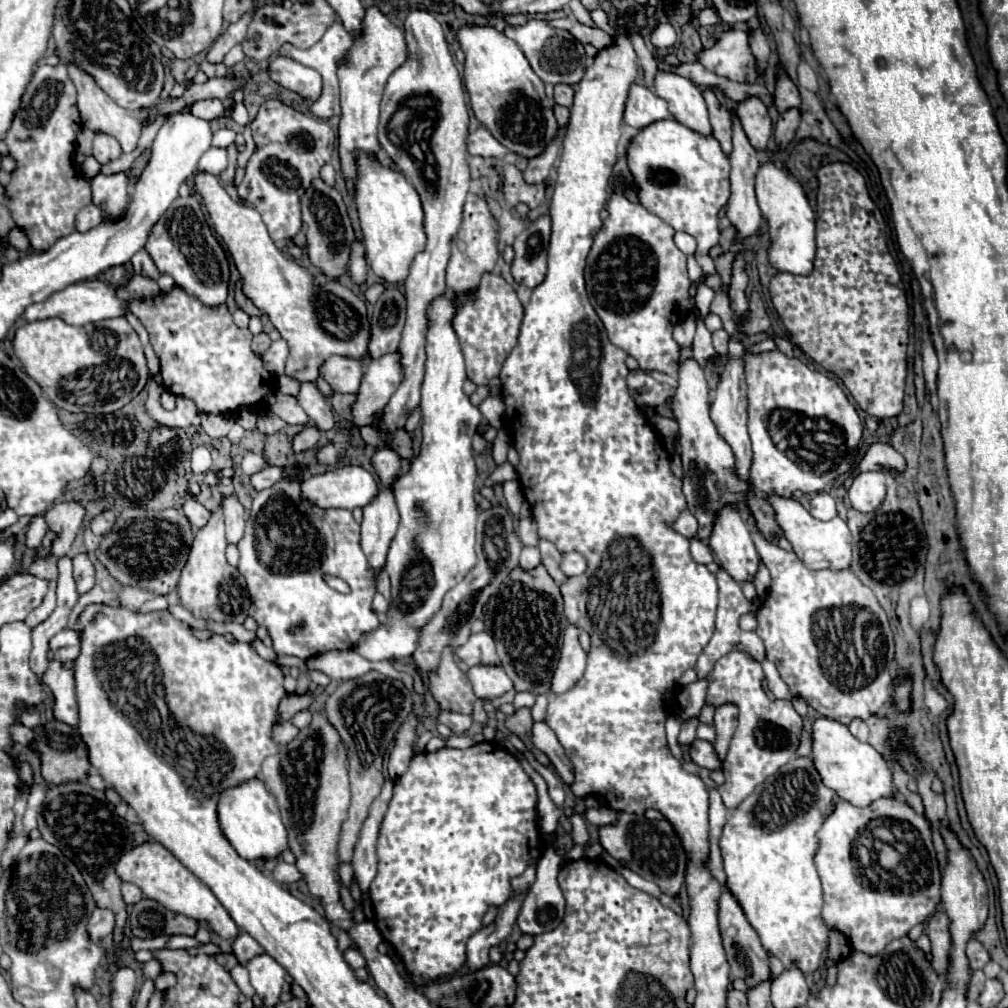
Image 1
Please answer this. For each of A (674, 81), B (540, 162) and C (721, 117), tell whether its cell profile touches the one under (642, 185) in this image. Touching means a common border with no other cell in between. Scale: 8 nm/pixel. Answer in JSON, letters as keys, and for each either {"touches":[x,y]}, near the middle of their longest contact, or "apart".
{"A":{"touches":[690,128]},"B":"apart","C":{"touches":[719,146]}}

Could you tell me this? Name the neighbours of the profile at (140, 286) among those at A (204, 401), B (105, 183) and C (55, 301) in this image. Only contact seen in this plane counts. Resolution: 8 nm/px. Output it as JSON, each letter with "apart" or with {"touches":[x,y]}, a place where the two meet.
{"A":{"touches":[145,299]},"B":"apart","C":{"touches":[118,296]}}

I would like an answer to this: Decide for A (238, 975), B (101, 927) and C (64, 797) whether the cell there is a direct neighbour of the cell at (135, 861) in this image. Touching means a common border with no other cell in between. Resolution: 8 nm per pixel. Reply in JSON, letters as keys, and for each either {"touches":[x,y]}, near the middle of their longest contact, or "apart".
{"A":"apart","B":"apart","C":{"touches":[121,856]}}

